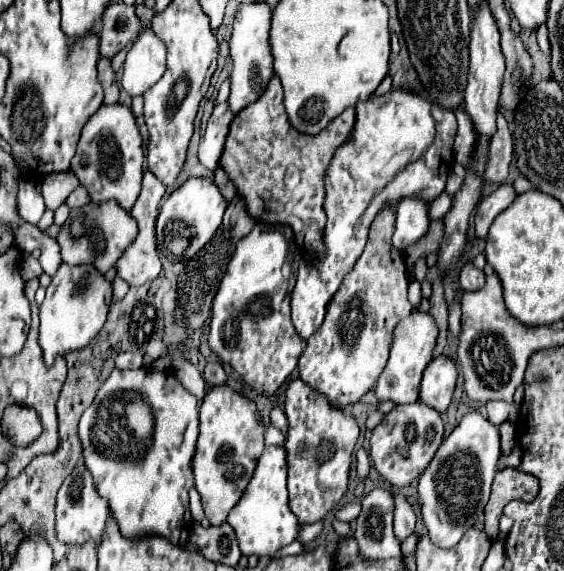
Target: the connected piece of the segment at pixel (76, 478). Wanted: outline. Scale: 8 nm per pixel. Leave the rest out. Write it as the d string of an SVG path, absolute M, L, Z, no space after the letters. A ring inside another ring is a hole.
M80 465L62 483L62 487L58 491L58 499L56 499L56 537L58 537L58 541L62 541L66 545L84 545L86 541L100 543L108 517L110 517L108 503L102 497L98 497L86 465Z

